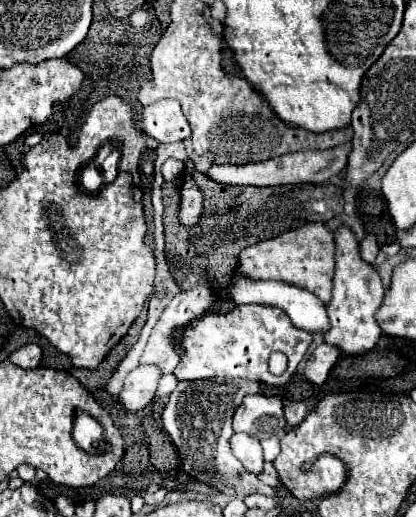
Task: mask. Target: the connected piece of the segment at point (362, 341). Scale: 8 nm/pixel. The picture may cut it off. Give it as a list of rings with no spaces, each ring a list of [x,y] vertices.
[[[338,225],[334,231],[334,241],[336,241],[336,269],[332,279],[334,281],[332,301],[328,303],[328,319],[332,327],[326,333],[326,343],[336,345],[348,355],[360,355],[370,351],[382,335],[380,325],[376,323],[376,311],[384,301],[386,289],[374,265],[362,259],[360,243],[350,227]]]

